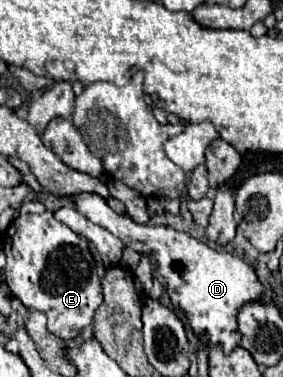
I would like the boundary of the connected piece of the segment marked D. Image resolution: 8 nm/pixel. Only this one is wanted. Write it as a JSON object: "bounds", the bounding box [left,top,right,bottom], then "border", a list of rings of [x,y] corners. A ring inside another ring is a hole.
{"bounds":[69,192,265,354],"border":[[[81,192],[75,196],[69,196],[69,200],[87,220],[119,236],[125,246],[131,246],[135,252],[153,256],[157,260],[157,268],[167,282],[171,304],[187,316],[195,336],[203,336],[203,332],[207,332],[209,336],[207,350],[211,350],[213,346],[219,346],[225,354],[229,354],[239,346],[241,342],[241,334],[237,326],[239,308],[243,308],[243,304],[249,304],[249,302],[263,302],[265,288],[259,276],[255,274],[253,266],[249,266],[243,258],[235,254],[211,248],[209,244],[185,232],[177,232],[169,226],[135,224],[129,216],[115,214],[107,206],[105,198],[101,198],[99,194]]]}

